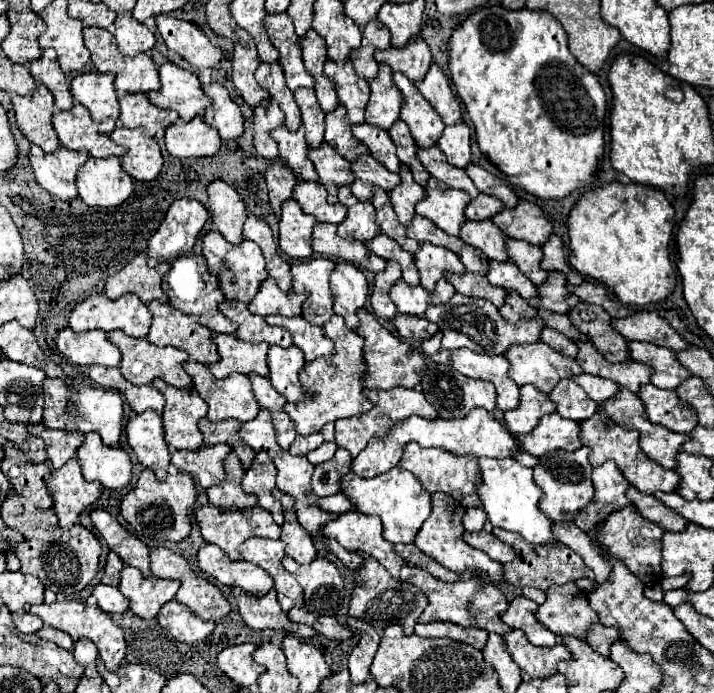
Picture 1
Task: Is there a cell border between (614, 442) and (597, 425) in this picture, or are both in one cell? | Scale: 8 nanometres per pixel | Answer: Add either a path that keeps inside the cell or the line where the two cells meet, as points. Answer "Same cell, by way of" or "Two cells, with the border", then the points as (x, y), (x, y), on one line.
Same cell, by way of (605, 440)

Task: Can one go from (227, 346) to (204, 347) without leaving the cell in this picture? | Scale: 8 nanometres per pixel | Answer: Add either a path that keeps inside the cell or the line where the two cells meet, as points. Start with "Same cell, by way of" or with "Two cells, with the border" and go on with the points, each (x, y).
Two cells, with the border (209, 365), (215, 364), (217, 361), (220, 361), (220, 355), (218, 354), (216, 343), (212, 340), (213, 335)

